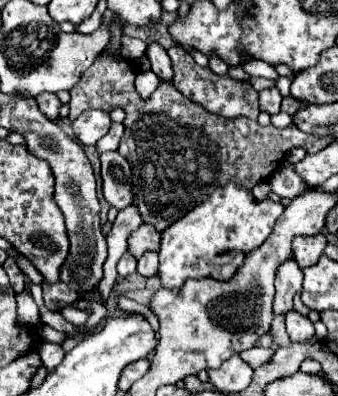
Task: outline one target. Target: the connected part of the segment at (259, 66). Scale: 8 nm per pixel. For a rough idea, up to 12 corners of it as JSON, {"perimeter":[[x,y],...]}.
{"perimeter":[[249,60],[243,70],[251,76],[269,80],[279,78],[271,64],[263,60]]}

